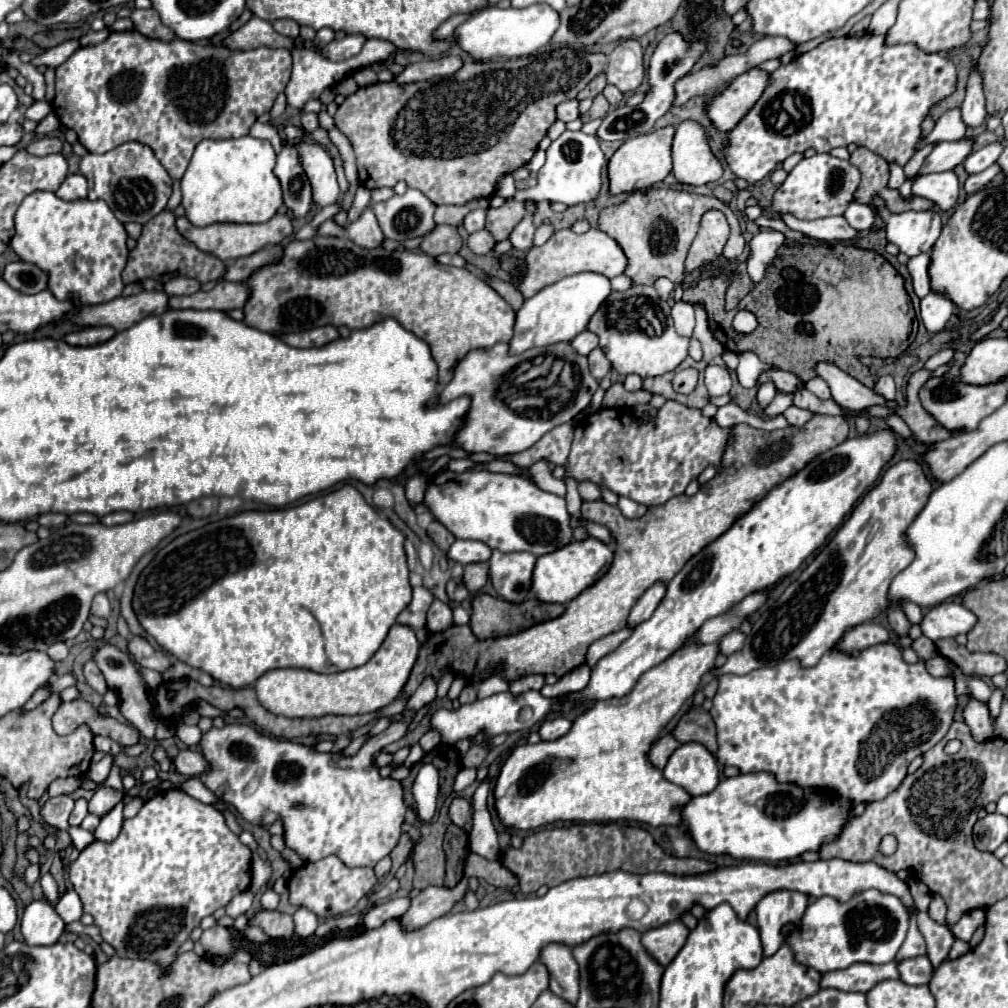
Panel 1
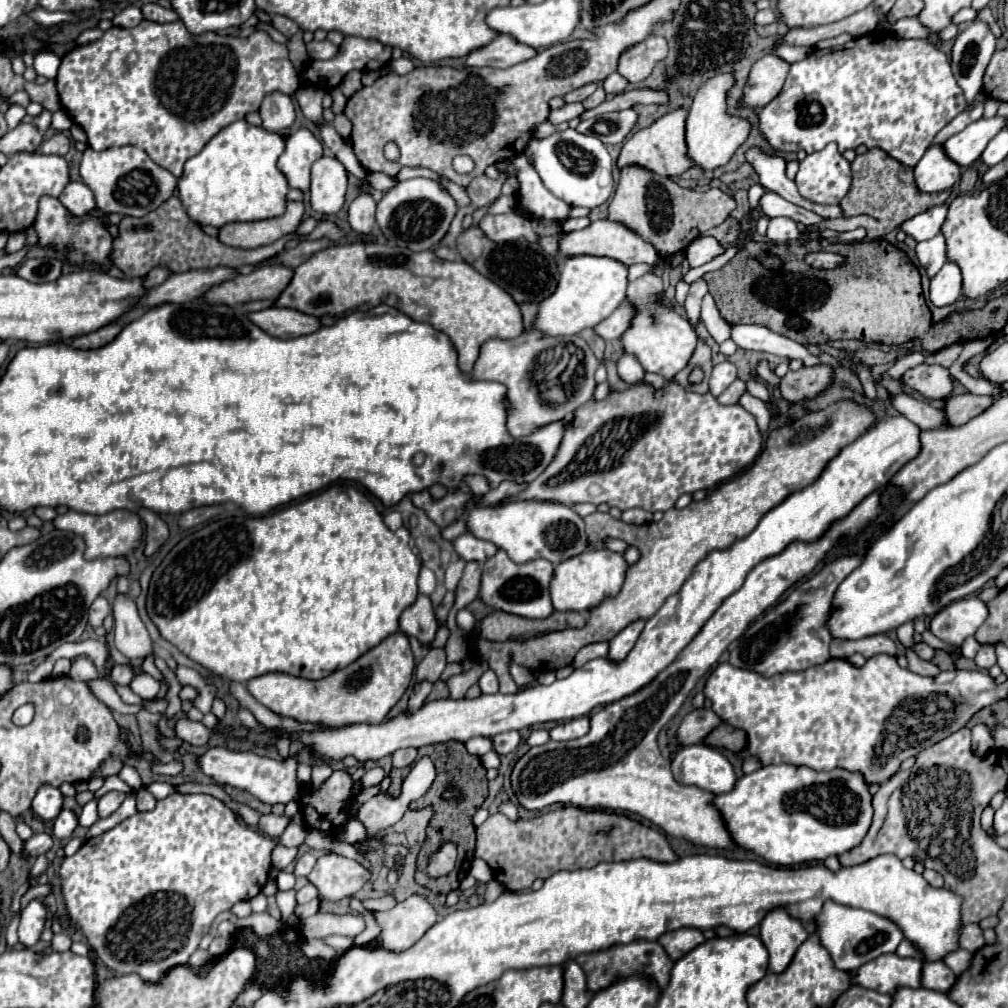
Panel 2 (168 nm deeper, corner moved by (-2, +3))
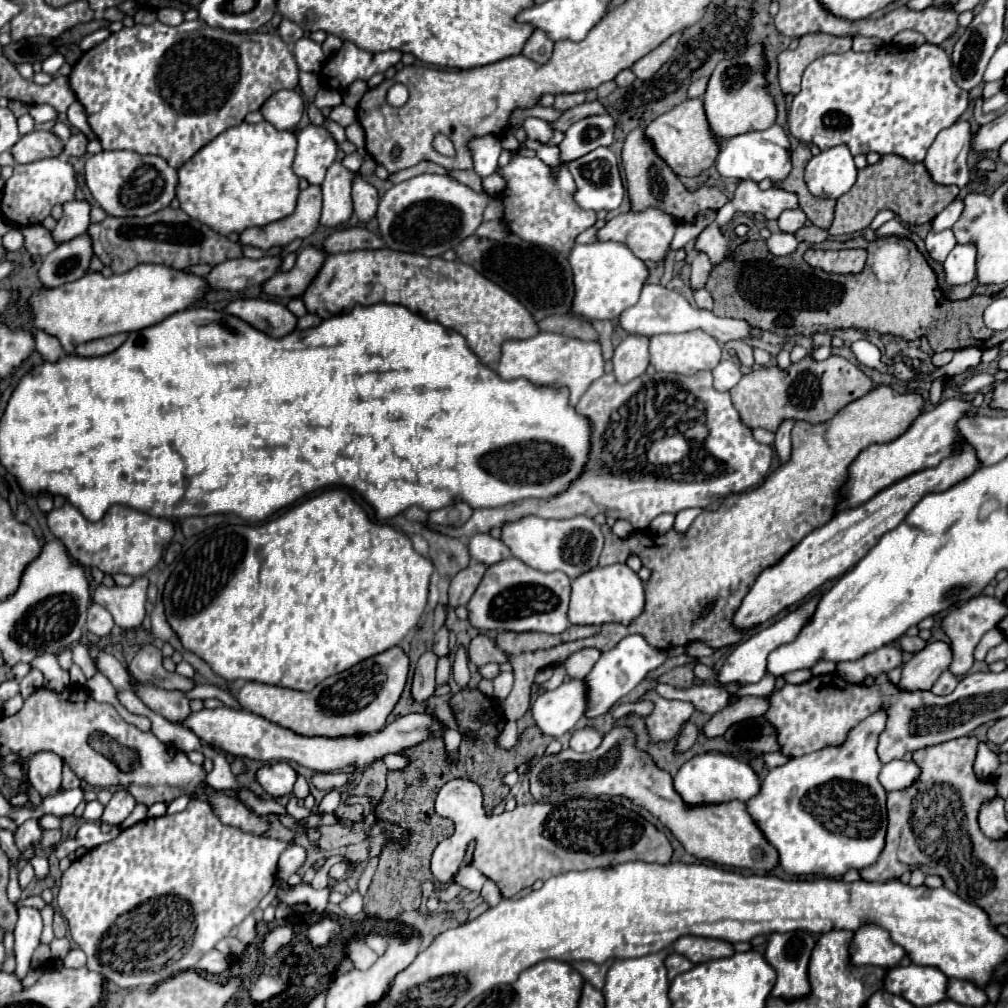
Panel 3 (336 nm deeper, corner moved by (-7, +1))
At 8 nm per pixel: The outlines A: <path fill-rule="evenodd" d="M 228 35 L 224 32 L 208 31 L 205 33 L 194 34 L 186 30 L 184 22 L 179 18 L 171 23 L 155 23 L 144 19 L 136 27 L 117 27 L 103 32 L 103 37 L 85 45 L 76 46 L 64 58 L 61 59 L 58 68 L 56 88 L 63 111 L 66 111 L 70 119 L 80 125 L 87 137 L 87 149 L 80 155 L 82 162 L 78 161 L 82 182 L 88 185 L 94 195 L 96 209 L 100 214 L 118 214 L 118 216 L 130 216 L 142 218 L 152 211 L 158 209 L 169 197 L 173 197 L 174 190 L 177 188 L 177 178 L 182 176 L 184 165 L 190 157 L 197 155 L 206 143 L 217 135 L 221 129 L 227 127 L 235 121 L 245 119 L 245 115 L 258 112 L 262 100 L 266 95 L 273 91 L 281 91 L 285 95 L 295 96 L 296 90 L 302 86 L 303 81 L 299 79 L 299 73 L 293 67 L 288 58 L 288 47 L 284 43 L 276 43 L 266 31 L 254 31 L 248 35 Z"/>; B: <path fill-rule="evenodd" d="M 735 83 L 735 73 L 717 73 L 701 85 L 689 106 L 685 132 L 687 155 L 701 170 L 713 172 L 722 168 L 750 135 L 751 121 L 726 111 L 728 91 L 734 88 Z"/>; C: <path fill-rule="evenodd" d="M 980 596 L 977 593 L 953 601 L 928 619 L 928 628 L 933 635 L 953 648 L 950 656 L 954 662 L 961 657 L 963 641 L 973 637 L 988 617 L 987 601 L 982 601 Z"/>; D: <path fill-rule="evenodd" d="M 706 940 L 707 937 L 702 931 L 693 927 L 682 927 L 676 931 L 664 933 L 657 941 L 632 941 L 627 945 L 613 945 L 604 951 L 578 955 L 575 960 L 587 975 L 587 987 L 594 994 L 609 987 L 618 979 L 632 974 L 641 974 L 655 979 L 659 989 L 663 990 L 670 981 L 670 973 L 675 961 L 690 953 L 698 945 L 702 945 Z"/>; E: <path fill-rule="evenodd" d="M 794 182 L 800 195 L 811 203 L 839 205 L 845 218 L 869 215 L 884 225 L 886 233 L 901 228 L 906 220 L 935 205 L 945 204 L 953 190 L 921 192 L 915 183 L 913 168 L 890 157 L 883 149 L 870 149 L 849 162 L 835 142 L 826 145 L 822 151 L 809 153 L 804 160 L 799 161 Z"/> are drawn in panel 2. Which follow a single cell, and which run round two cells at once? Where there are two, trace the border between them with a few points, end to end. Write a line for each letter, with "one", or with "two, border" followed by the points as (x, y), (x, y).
A: two, border (88, 146), (98, 151), (115, 146), (137, 146), (156, 163), (167, 168), (177, 177)
B: one
C: one
D: two, border (657, 941), (665, 952), (674, 962)
E: two, border (851, 162), (851, 183), (839, 204)

